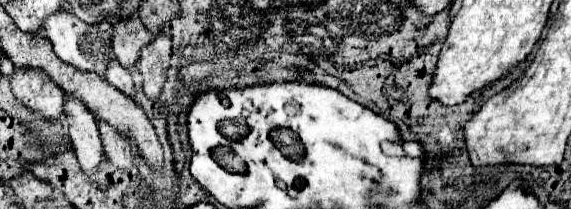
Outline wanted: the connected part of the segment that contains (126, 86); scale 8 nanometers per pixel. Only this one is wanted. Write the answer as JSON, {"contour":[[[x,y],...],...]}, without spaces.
{"contour":[[[110,59],[110,65],[108,65],[108,71],[106,71],[106,81],[112,83],[116,89],[120,89],[122,93],[126,95],[134,95],[134,83],[132,83],[132,77],[130,73],[120,65],[118,59]]]}

